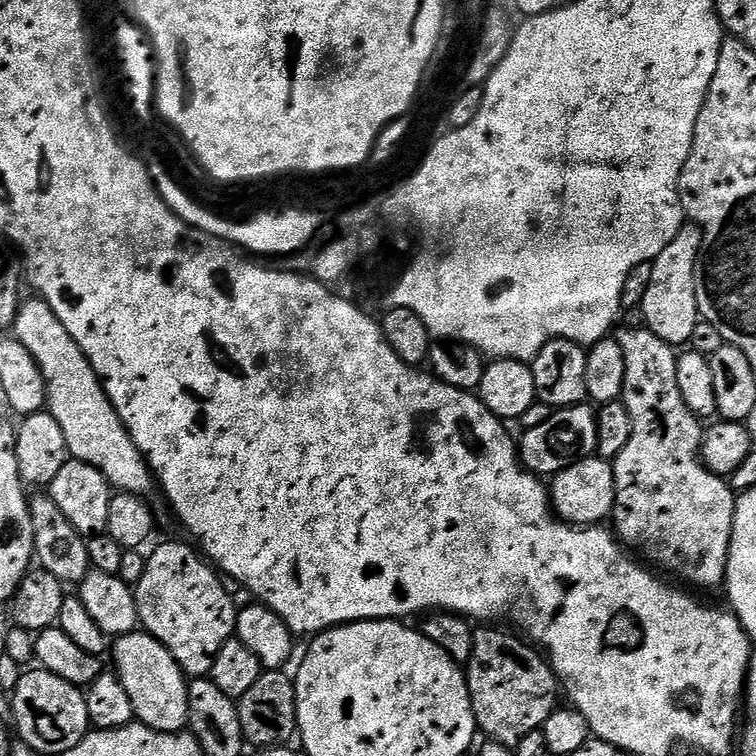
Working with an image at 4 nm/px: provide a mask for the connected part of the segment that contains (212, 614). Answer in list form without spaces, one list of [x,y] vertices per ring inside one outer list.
[[[188,544],[158,545],[152,556],[150,552],[147,557],[146,570],[134,586],[134,591],[143,631],[162,642],[166,650],[170,650],[170,654],[184,671],[185,677],[204,678],[211,673],[218,650],[222,650],[224,643],[233,639],[238,604],[232,601],[231,594],[224,589],[225,581],[218,575],[217,569],[195,547],[193,548]]]

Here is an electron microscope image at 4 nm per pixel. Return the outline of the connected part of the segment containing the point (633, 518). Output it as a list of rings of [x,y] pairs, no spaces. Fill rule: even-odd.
[[[647,326],[621,327],[619,331],[615,333],[614,339],[622,346],[622,355],[626,358],[622,403],[626,410],[630,410],[632,433],[630,442],[626,442],[626,450],[622,450],[622,454],[618,454],[612,464],[616,506],[611,519],[616,520],[615,535],[621,545],[629,549],[637,548],[641,552],[639,555],[649,565],[657,564],[652,566],[661,573],[673,572],[677,581],[685,580],[680,582],[693,584],[688,585],[693,589],[716,588],[719,584],[721,587],[728,574],[728,551],[732,541],[737,493],[725,477],[716,476],[704,465],[702,449],[706,428],[689,410],[686,402],[682,402],[682,390],[678,390],[676,373],[677,349],[662,342],[662,338],[658,338],[658,334],[651,332]]]

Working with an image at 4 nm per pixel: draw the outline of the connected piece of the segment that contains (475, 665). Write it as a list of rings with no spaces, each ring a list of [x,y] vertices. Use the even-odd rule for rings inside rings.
[[[480,626],[473,631],[473,636],[474,654],[470,654],[468,659],[466,675],[468,678],[468,693],[470,693],[470,702],[474,710],[477,729],[487,739],[499,744],[509,746],[520,744],[522,738],[526,738],[526,734],[543,729],[546,718],[550,718],[550,714],[556,711],[558,707],[558,701],[556,701],[556,692],[558,696],[556,674],[547,659],[531,643],[521,639],[519,635],[516,635],[516,637],[511,636],[508,632],[499,632],[496,626]]]

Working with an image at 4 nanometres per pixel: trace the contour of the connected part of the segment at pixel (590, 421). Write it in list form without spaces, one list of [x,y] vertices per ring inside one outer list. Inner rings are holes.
[[[591,403],[575,404],[569,408],[557,408],[551,418],[542,422],[542,426],[523,429],[518,440],[520,463],[538,477],[551,478],[562,470],[574,466],[578,462],[597,455],[598,422],[597,409]]]

